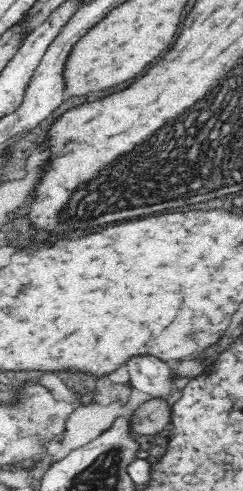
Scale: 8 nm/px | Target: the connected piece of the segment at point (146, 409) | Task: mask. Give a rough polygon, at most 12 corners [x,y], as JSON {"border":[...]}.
{"border":[[163,399],[139,403],[129,418],[136,438],[154,438],[170,426]]}

